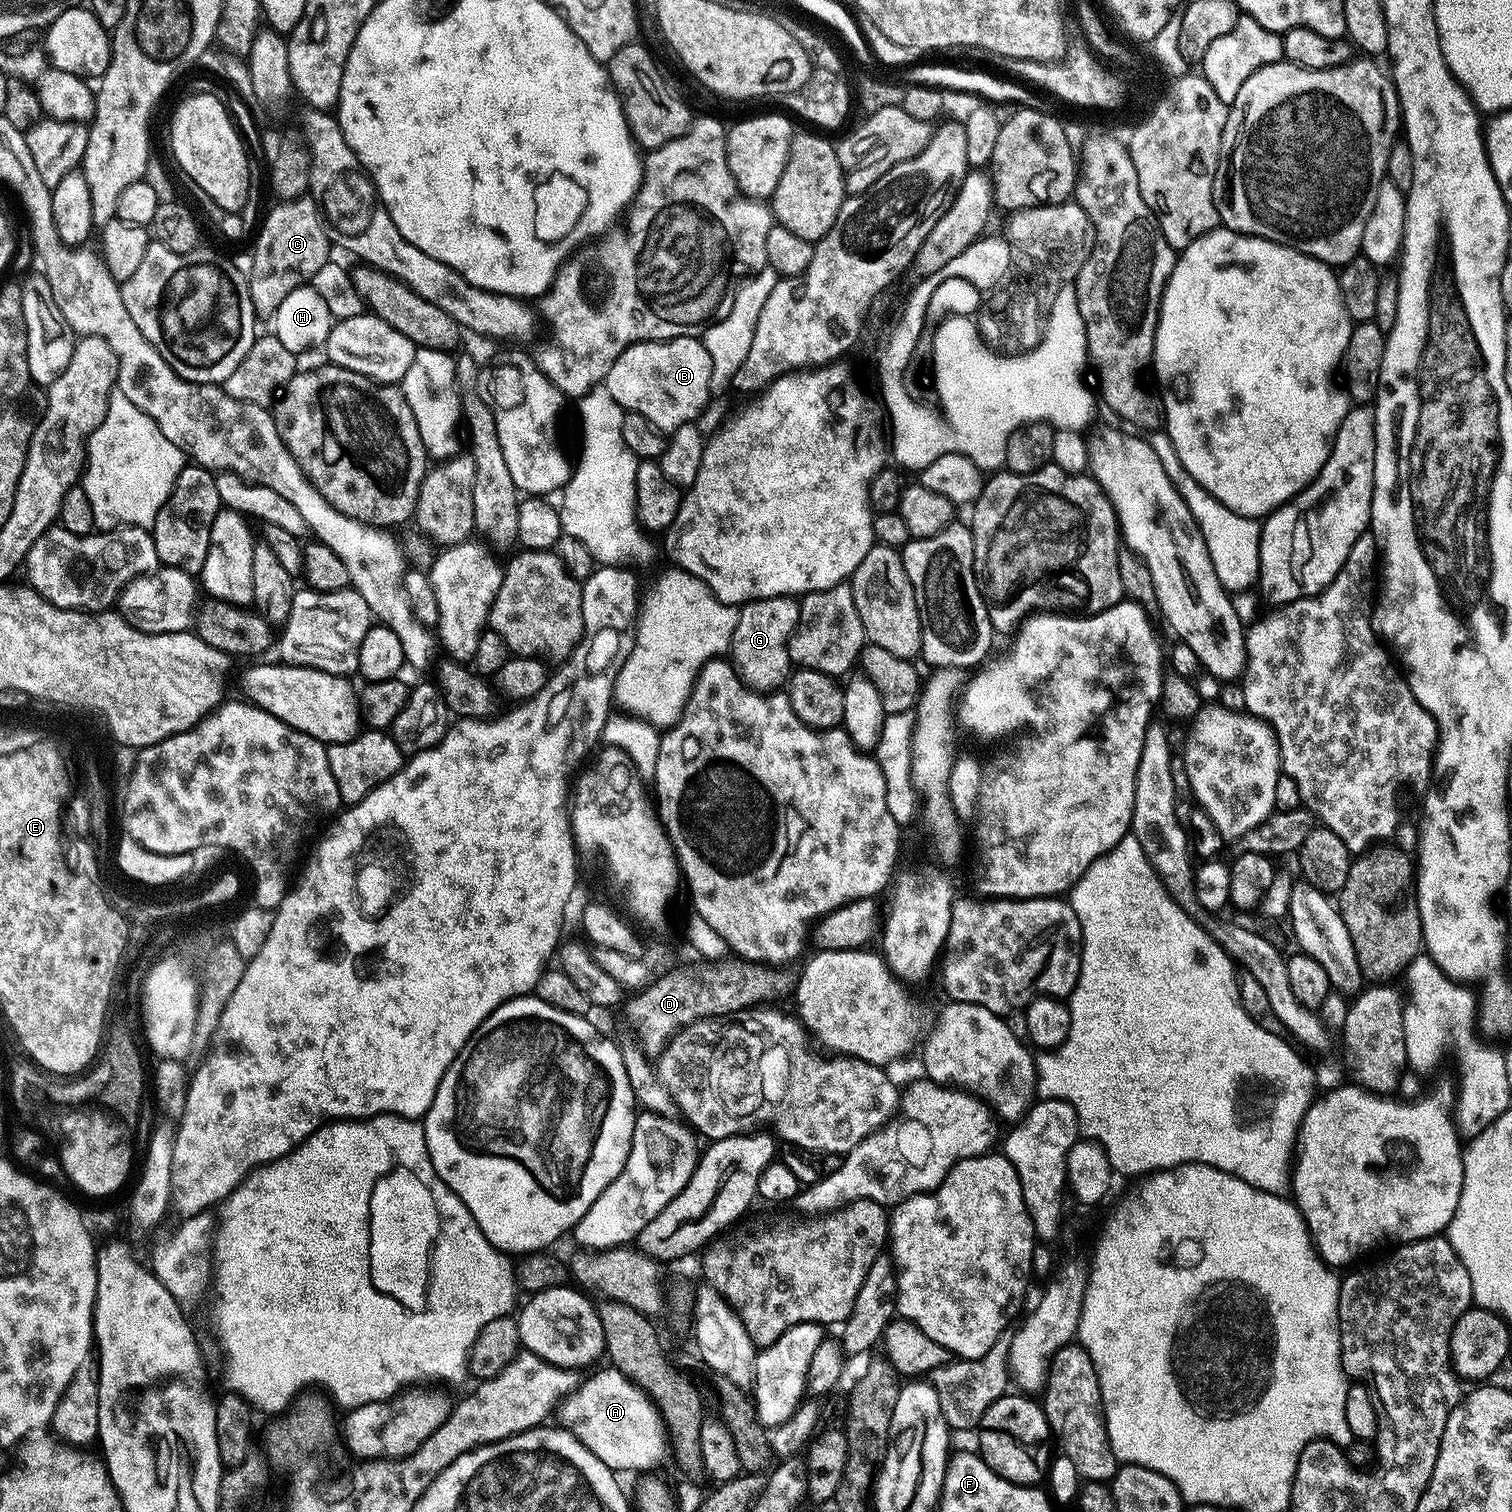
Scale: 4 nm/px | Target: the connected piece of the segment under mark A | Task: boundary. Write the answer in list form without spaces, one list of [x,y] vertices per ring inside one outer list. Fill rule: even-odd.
[[[605,1366],[601,1372],[594,1373],[589,1380],[588,1377],[581,1379],[579,1386],[566,1399],[561,1400],[558,1409],[559,1416],[559,1427],[574,1434],[574,1438],[578,1438],[578,1442],[582,1442],[582,1446],[586,1446],[590,1454],[594,1454],[594,1458],[598,1458],[617,1474],[623,1474],[623,1472],[651,1473],[648,1471],[658,1467],[663,1462],[664,1455],[669,1455],[670,1436],[666,1431],[659,1409],[630,1377],[623,1376],[617,1368]]]

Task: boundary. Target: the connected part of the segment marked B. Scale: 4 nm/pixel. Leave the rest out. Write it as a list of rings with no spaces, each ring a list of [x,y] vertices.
[[[679,336],[673,340],[646,340],[632,344],[610,366],[602,387],[610,390],[610,398],[618,402],[625,412],[642,414],[654,426],[671,430],[699,421],[708,396],[713,395],[710,386],[712,363],[703,339],[695,336]]]

